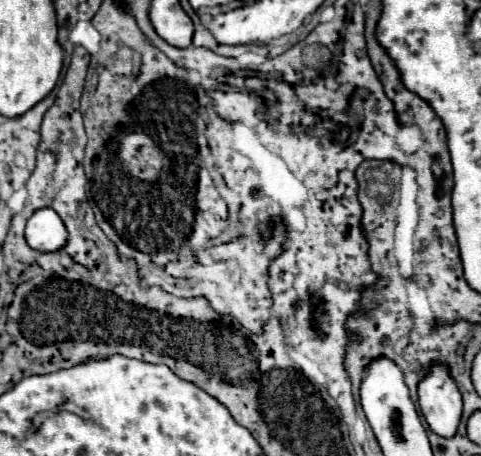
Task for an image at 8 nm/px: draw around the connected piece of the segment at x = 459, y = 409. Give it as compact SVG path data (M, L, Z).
M433 366L421 380L419 408L435 434L443 438L457 434L463 416L463 398L445 366Z

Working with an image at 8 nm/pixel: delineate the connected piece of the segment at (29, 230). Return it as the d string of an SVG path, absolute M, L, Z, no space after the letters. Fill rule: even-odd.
M41 208L27 220L25 238L33 250L57 252L67 244L67 236L69 232L63 220L51 208Z

